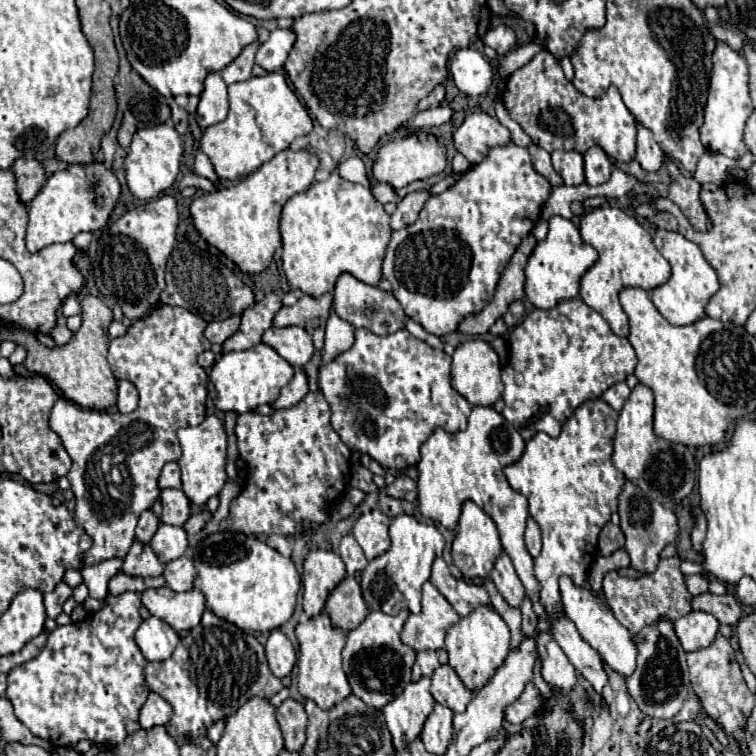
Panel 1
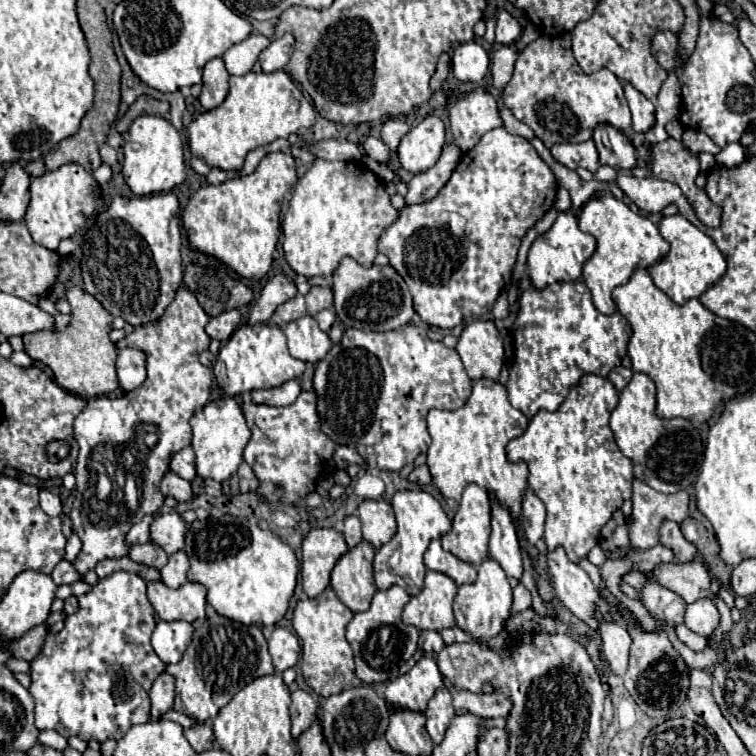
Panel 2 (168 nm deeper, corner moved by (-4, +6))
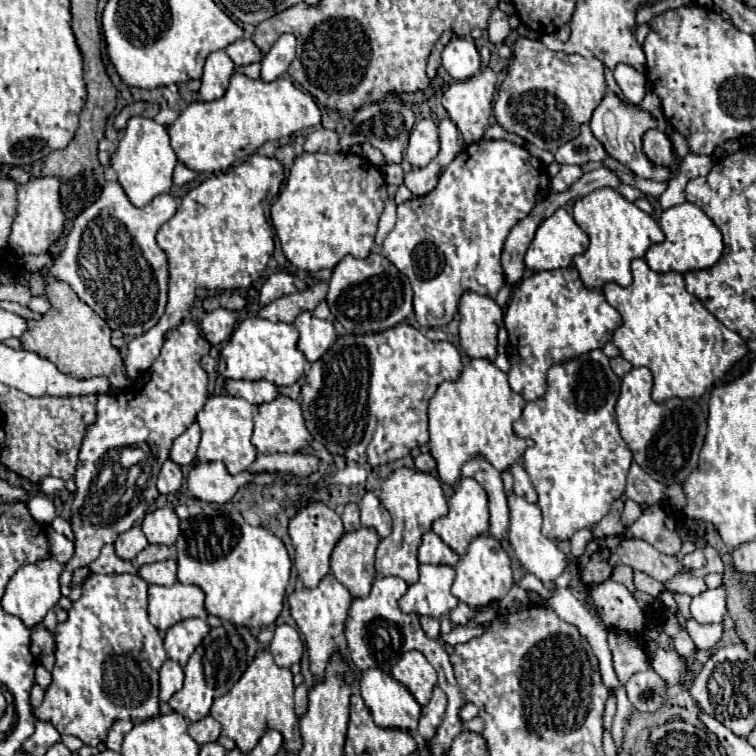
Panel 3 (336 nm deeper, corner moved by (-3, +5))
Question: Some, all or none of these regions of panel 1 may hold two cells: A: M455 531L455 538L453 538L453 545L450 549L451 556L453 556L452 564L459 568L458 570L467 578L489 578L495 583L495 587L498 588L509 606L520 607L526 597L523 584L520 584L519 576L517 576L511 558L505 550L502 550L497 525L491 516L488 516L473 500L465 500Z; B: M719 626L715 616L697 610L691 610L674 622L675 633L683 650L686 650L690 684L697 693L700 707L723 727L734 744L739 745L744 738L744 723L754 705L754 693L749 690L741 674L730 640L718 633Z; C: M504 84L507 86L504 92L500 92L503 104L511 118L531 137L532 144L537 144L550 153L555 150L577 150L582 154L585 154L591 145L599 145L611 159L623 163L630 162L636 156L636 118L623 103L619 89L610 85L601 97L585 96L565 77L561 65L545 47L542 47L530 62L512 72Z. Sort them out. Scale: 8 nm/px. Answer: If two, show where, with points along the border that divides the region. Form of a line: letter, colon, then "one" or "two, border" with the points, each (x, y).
A: two, border (501, 549), (494, 560), (489, 577)
B: two, border (718, 633), (712, 642), (705, 647), (686, 652)
C: one

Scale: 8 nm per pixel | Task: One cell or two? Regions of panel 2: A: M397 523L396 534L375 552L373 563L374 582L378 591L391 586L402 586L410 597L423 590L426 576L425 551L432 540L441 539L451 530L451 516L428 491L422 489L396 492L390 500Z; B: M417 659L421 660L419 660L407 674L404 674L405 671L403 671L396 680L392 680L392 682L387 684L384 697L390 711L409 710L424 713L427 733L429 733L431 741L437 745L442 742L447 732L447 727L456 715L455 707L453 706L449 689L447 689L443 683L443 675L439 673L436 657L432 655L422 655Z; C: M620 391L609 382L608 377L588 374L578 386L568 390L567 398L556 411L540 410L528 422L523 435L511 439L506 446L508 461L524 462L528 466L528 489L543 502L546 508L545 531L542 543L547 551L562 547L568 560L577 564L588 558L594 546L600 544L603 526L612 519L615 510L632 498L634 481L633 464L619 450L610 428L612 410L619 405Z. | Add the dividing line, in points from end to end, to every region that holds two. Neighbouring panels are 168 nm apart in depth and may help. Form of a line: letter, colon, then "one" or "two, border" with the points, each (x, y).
A: one
B: two, border (444, 685), (427, 702), (424, 713)
C: one

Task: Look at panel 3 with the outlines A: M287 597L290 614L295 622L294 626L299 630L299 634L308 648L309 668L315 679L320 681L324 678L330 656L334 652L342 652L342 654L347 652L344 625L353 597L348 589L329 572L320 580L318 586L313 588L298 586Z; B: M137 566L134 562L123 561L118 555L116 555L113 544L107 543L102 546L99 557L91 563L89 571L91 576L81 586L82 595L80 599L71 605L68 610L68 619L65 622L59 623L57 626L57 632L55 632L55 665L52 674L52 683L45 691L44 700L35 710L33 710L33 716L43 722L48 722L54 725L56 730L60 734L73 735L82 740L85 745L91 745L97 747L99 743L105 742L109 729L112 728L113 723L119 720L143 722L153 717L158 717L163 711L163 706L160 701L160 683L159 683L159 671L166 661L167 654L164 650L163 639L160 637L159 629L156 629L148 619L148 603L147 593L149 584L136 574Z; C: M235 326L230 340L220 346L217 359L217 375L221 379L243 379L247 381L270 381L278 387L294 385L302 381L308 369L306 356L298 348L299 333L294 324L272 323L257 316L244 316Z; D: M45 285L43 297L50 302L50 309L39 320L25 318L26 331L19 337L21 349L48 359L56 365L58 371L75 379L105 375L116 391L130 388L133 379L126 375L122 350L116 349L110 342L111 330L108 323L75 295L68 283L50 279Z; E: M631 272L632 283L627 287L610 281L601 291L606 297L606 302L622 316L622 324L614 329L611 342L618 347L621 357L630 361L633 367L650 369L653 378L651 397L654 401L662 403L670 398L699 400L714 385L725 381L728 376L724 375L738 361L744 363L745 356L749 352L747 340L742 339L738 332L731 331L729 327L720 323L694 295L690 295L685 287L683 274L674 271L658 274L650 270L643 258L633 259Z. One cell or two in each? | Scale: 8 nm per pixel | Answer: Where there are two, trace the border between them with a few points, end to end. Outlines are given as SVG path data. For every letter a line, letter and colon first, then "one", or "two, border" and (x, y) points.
A: one
B: two, border (91, 574), (114, 574), (120, 572), (134, 574)
C: one
D: one
E: one

